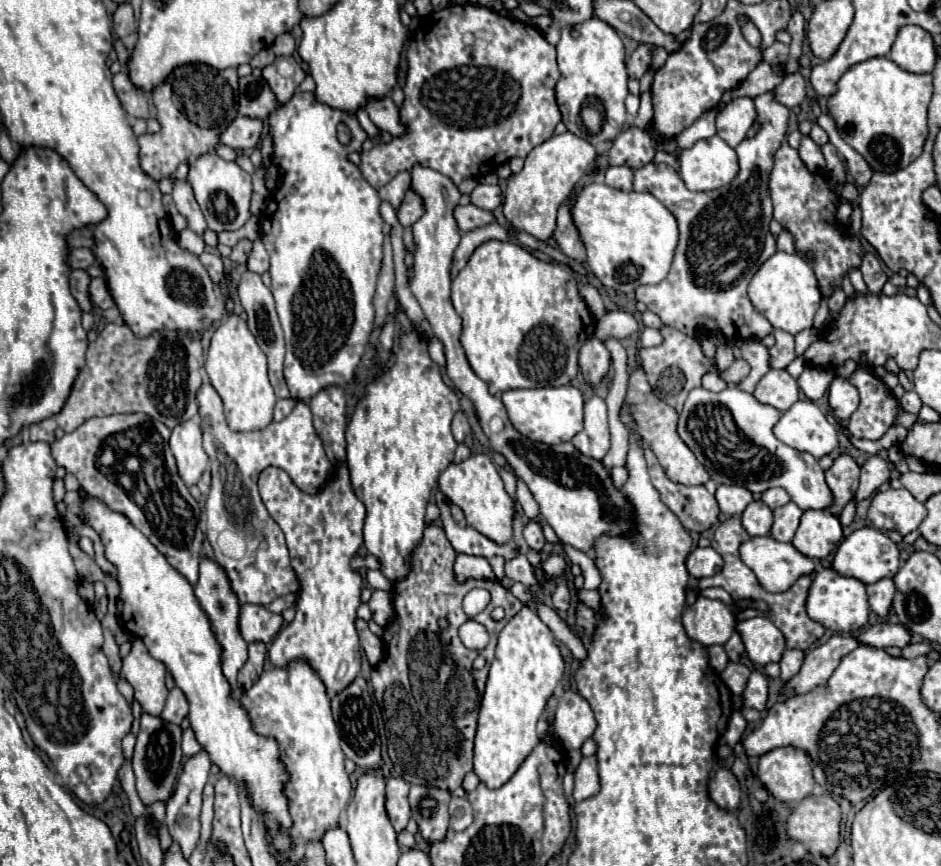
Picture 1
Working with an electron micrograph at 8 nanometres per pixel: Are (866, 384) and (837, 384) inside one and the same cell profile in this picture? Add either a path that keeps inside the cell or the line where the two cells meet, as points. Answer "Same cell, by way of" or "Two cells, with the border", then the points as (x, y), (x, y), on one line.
Two cells, with the border (847, 379), (858, 389), (859, 393), (859, 407), (852, 413), (847, 422)

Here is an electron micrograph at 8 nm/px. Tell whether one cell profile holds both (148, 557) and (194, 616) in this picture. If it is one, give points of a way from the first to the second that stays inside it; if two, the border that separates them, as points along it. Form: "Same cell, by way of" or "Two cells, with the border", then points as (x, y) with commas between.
Same cell, by way of (179, 614)

